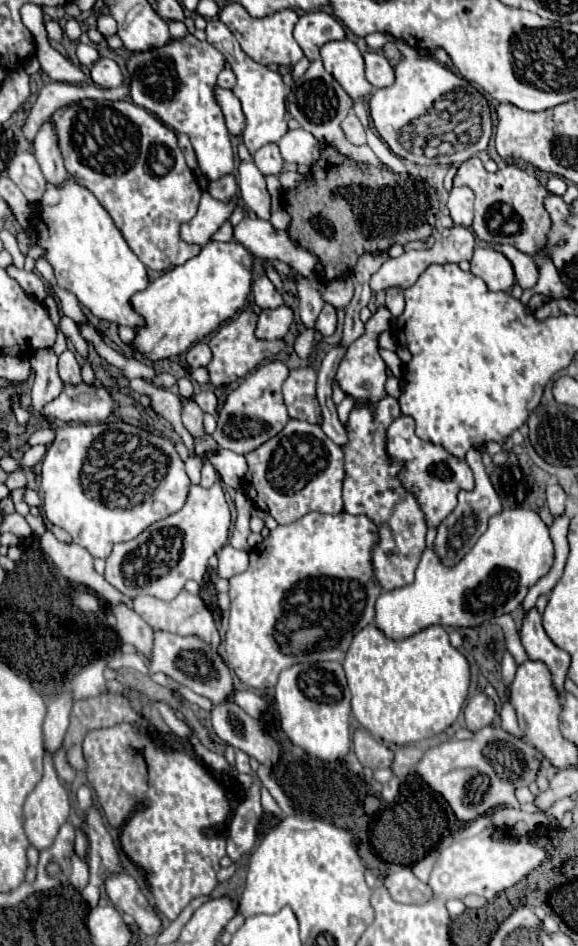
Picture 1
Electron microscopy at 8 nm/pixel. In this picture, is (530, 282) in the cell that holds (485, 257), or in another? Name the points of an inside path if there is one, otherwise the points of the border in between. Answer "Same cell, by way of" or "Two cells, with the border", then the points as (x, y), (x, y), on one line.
Two cells, with the border (497, 248), (512, 263), (517, 283)

